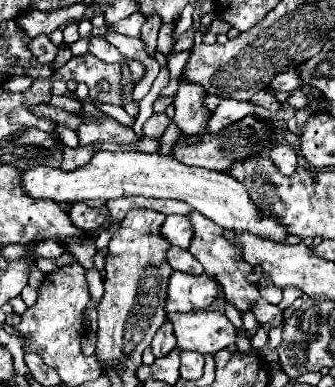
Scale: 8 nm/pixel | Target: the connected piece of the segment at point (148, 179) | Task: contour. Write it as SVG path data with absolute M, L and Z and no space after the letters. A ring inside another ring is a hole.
M99 152L85 166L71 172L63 172L53 166L35 166L23 170L23 188L35 200L53 200L57 204L73 204L89 198L125 198L125 196L143 196L143 198L173 198L187 202L191 208L203 216L215 220L221 228L253 232L265 240L285 242L289 236L287 230L275 220L261 220L259 208L247 196L247 188L233 180L231 176L207 168L187 166L175 160L171 154L145 154L145 152Z

